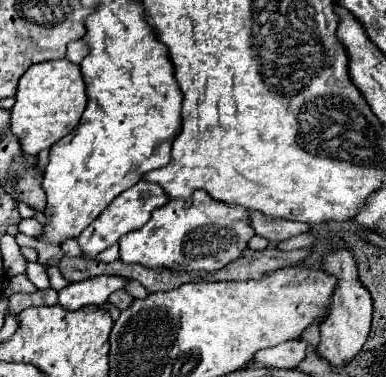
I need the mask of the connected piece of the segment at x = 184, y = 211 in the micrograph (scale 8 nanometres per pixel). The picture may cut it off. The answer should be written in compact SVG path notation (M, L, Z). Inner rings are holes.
M196 190L190 198L168 200L164 206L152 212L152 218L138 230L120 238L120 260L126 264L142 264L148 268L170 268L178 272L218 270L236 260L248 240L254 236L248 224L246 208L220 204L212 200L208 192Z

